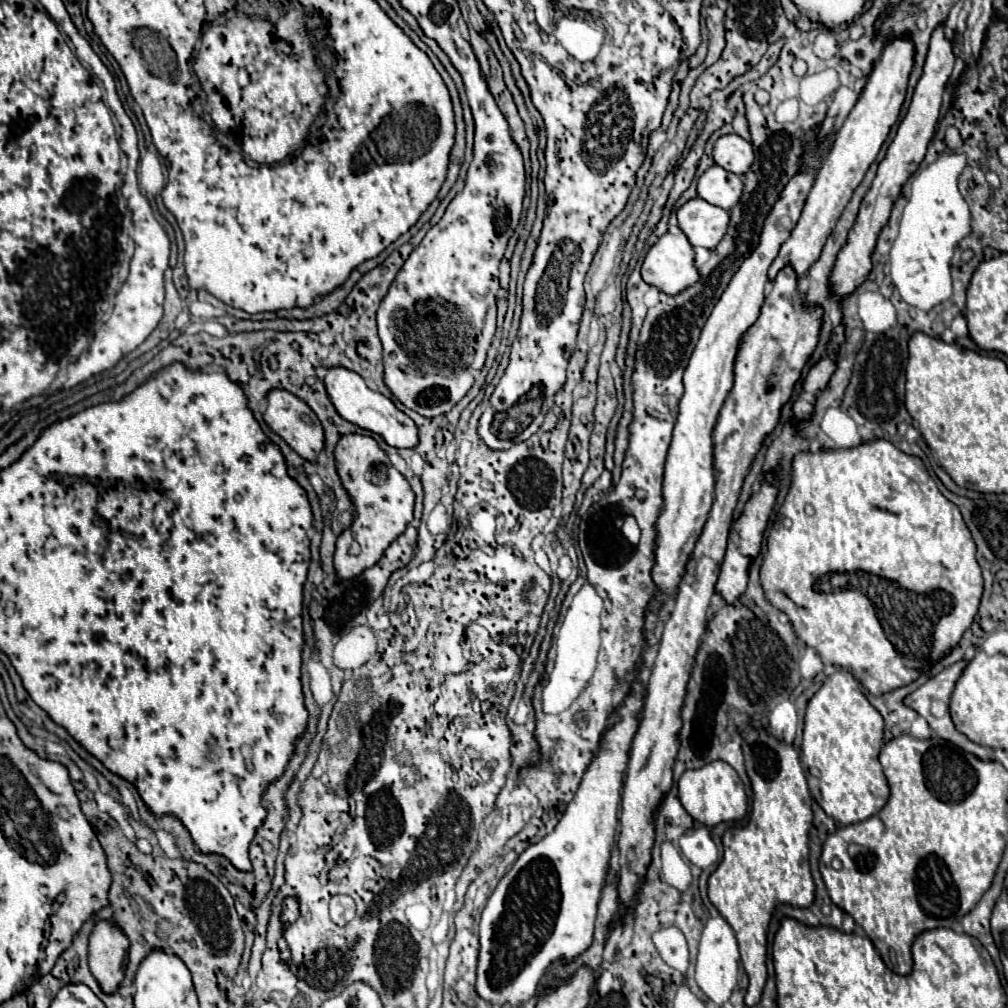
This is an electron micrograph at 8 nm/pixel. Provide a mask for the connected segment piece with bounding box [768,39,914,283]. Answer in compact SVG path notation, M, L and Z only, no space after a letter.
M896 39L890 45L886 45L880 61L874 65L874 71L868 77L868 83L866 83L858 103L850 111L842 129L836 133L834 143L818 169L816 181L806 197L806 203L802 207L796 227L792 229L790 237L782 243L780 253L768 271L770 283L774 281L776 273L786 265L794 267L794 271L800 279L818 261L822 247L824 247L828 235L832 233L836 221L840 219L846 203L850 201L854 189L864 179L864 173L868 171L868 167L876 161L880 145L884 143L890 127L898 119L900 107L904 103L912 65L914 65L914 45L910 39Z

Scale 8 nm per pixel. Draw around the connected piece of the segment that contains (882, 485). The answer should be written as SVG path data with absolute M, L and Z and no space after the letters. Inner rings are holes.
M870 441L852 449L832 449L818 453L798 453L792 461L792 485L778 511L768 535L768 555L760 567L760 581L766 593L766 599L790 617L796 635L824 661L824 665L842 665L854 671L854 677L872 693L884 695L898 687L904 687L920 677L922 671L928 671L934 663L946 657L962 639L964 631L972 625L980 597L982 597L982 571L976 561L976 545L970 529L966 527L960 509L948 501L936 487L936 481L930 477L922 459L902 453L890 441ZM812 507L812 513L806 511Z

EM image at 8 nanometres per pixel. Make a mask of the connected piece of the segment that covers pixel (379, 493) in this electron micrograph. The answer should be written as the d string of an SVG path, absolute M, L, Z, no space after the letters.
M344 435L336 445L338 475L344 489L350 493L356 505L356 521L336 541L334 567L338 577L352 579L364 569L372 567L386 547L408 527L414 511L414 491L406 477L390 463L388 455L378 447L370 435Z

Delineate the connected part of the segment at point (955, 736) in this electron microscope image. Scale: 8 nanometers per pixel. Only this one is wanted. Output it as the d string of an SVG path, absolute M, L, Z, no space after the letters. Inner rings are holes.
M964 659L958 661L958 663L954 663L954 665L950 665L948 669L944 669L942 673L938 673L936 677L932 677L930 681L926 681L920 689L916 689L914 693L910 693L910 695L906 697L906 705L912 707L918 715L922 715L940 739L946 739L948 743L954 743L956 747L962 747L964 751L970 751L970 755L974 755L974 757L978 757L978 759L990 759L990 761L992 761L992 759L994 759L992 751L990 751L988 747L982 747L982 745L972 743L966 735L962 735L960 731L956 731L956 727L954 727L954 723L952 723L952 719L950 719L950 711L948 711L950 695L952 695L952 691L954 691L954 683L958 681L958 675L962 675L962 667L966 667L966 661L964 661Z

